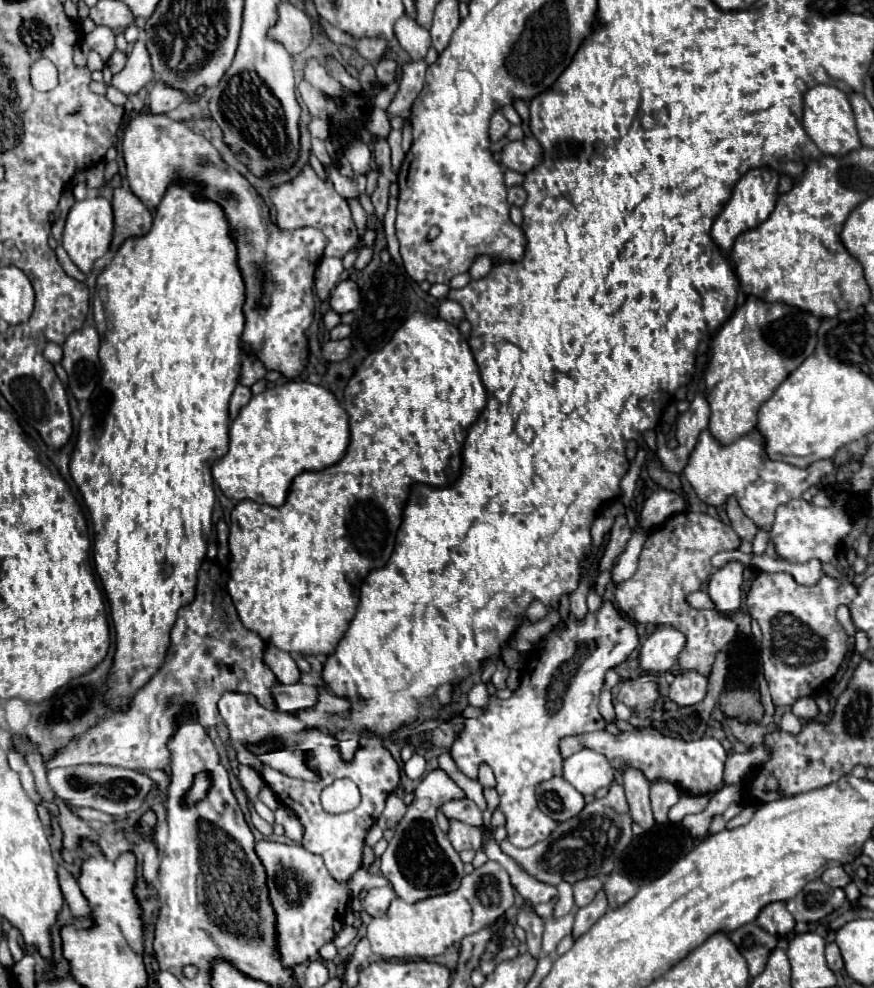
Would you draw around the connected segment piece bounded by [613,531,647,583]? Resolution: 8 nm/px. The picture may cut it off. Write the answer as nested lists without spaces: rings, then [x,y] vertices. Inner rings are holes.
[[[637,531],[633,533],[633,537],[629,539],[627,547],[625,547],[625,553],[619,557],[617,565],[613,567],[613,581],[615,583],[621,583],[625,579],[629,579],[635,569],[637,569],[637,561],[639,561],[639,553],[641,553],[641,547],[647,539],[647,531]]]

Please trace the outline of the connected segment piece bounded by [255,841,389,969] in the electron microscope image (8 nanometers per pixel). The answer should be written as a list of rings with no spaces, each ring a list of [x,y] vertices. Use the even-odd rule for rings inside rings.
[[[257,841],[255,853],[263,861],[267,873],[267,887],[271,893],[271,905],[275,909],[275,933],[277,933],[277,953],[281,965],[295,969],[297,965],[317,957],[325,943],[331,943],[335,935],[343,929],[343,919],[347,903],[361,891],[373,887],[383,887],[389,881],[383,875],[371,875],[361,867],[347,885],[339,885],[327,871],[323,859],[315,853],[303,849],[303,845],[285,845],[275,841]]]

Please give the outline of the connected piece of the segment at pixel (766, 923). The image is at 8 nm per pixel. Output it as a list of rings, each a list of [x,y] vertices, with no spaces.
[[[777,901],[777,903],[769,903],[767,907],[761,909],[761,913],[757,917],[757,925],[763,927],[771,935],[783,937],[783,935],[789,935],[793,931],[795,919],[787,911],[785,903]]]

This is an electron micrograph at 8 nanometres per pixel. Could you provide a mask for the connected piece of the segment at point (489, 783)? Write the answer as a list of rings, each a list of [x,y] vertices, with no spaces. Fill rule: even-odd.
[[[483,763],[479,767],[479,783],[483,787],[495,787],[495,777],[493,777],[493,771],[491,771],[491,767],[487,763]]]

